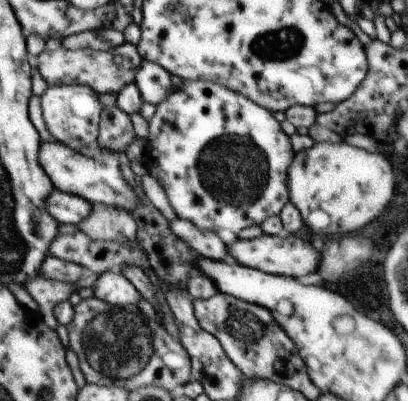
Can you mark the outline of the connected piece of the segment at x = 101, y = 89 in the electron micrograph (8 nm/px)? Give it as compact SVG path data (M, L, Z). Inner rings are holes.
M123 42L113 49L100 52L94 49L66 50L61 45L54 51L41 51L36 53L37 71L47 86L84 85L89 86L95 93L115 94L125 88L127 84L134 83L134 75L141 67L142 56L136 46Z

